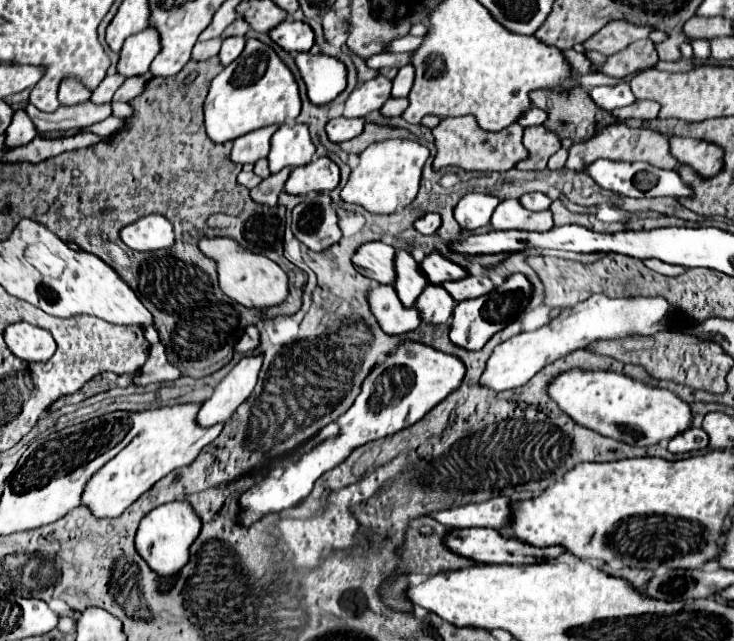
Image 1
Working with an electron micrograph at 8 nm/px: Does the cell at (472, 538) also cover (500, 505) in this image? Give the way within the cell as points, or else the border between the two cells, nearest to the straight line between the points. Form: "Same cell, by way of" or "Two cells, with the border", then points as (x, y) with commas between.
Two cells, with the border (451, 528), (463, 529), (485, 527), (504, 531)

